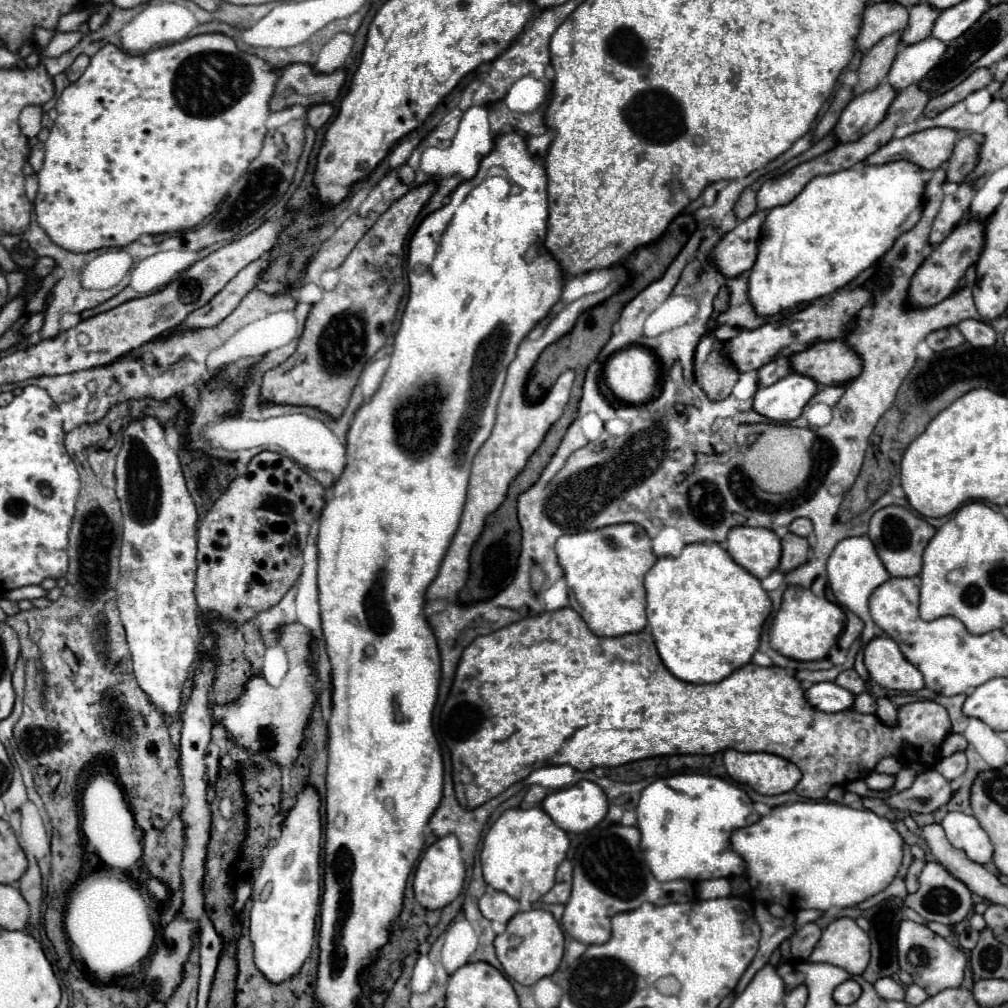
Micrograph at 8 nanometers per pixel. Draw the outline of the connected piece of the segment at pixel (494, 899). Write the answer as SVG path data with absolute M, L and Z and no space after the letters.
M488 889L480 897L480 911L490 921L506 923L512 915L520 911L520 907L518 907L518 901L512 899L510 895L504 895L502 891L496 891L496 889Z

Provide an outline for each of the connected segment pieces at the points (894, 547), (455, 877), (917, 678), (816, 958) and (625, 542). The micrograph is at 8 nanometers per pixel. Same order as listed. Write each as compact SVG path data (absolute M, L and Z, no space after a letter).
M890 505L890 507L884 507L872 515L868 537L872 539L878 557L882 559L886 571L892 577L914 577L922 569L922 551L924 551L932 531L934 529L930 529L924 523L924 519L918 517L916 513L912 513L904 507Z
M454 835L442 837L434 845L428 847L428 851L424 853L424 857L420 859L420 863L416 867L416 875L414 875L416 901L424 909L430 909L430 911L444 909L462 893L464 877L466 877L466 869L464 869L464 861L462 861L462 855L460 855L458 839Z
M876 637L864 649L864 665L880 687L894 691L918 691L924 687L922 673L906 661L890 637Z
M836 919L826 927L808 961L832 963L850 975L862 975L870 961L870 937L854 919Z
M618 523L600 527L596 531L582 531L574 535L562 535L556 545L558 563L564 569L564 579L568 587L572 587L582 611L582 619L590 627L592 633L598 637L620 637L628 633L638 633L646 627L646 589L644 589L644 575L650 567L658 561L652 551L652 543L644 527L636 523Z

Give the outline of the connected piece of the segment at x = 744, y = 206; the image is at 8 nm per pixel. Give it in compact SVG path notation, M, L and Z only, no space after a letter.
M746 187L734 207L738 219L746 219L756 211L756 189L754 187Z

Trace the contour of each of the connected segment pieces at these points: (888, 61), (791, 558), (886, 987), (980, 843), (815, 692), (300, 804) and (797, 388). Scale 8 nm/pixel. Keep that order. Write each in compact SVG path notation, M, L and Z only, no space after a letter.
M892 33L886 35L884 39L880 39L864 57L862 57L862 65L858 69L858 85L854 87L854 93L860 95L864 91L872 91L874 87L878 87L880 83L886 81L888 71L896 59L896 51L900 47L900 33Z
M788 533L782 539L782 559L780 559L780 567L778 569L782 573L788 573L788 571L796 569L798 565L802 565L808 559L808 549L810 549L810 545L808 545L806 537Z
M888 977L888 979L878 979L876 983L874 983L874 989L876 989L876 993L882 997L882 999L904 999L904 987L900 985L900 983L896 983L892 977Z
M954 811L948 813L940 825L944 827L948 841L956 849L962 849L974 863L984 865L992 859L992 841L988 839L976 817Z
M814 683L804 691L808 703L824 713L846 711L854 703L854 695L836 683Z
M306 787L298 793L294 809L288 813L282 835L276 841L274 847L268 849L262 867L258 869L258 875L254 877L254 893L252 893L252 911L250 911L250 939L254 945L254 963L262 971L262 975L270 983L282 983L286 979L292 979L306 957L312 951L312 945L316 938L316 922L320 909L320 897L322 892L320 874L320 853L322 827L320 821L320 799L316 789Z
M792 373L770 387L760 387L754 395L754 411L772 421L792 421L800 417L804 405L820 391L812 377Z

